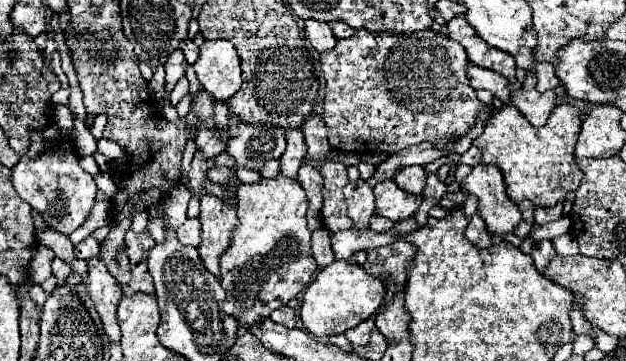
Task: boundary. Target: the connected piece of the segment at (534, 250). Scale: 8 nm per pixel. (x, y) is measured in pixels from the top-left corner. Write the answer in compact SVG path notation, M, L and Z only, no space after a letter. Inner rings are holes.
M526 237L526 239L524 239L524 243L522 243L522 247L520 247L520 251L532 257L534 267L536 267L538 271L544 271L546 263L556 255L556 251L554 251L554 247L552 247L552 241L550 241L550 239L534 241L534 239Z

